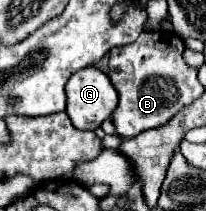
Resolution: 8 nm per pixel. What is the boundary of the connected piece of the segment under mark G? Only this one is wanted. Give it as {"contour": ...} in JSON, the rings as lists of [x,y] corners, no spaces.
{"contour":[[[92,66],[78,70],[68,80],[66,96],[66,114],[78,130],[96,130],[112,116],[118,104],[118,94],[110,78]]]}

